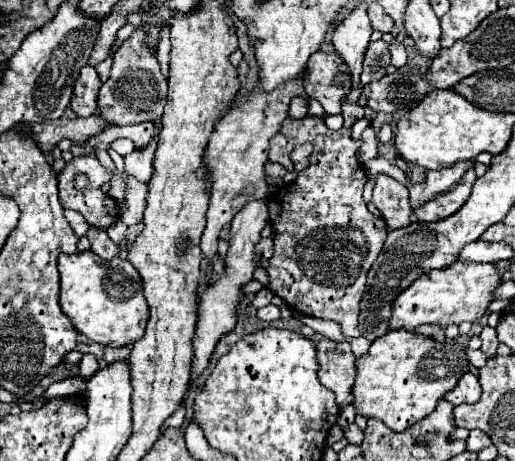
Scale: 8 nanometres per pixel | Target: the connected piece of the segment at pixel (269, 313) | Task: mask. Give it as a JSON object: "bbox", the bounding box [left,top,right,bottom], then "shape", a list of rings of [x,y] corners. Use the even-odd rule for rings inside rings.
{"bbox":[257,304,281,322],"shape":[[[269,304],[269,306],[265,306],[265,308],[259,308],[259,310],[257,310],[257,316],[259,316],[259,320],[263,320],[263,322],[271,322],[271,320],[279,320],[279,318],[281,318],[281,310],[279,310],[275,304]]]}

